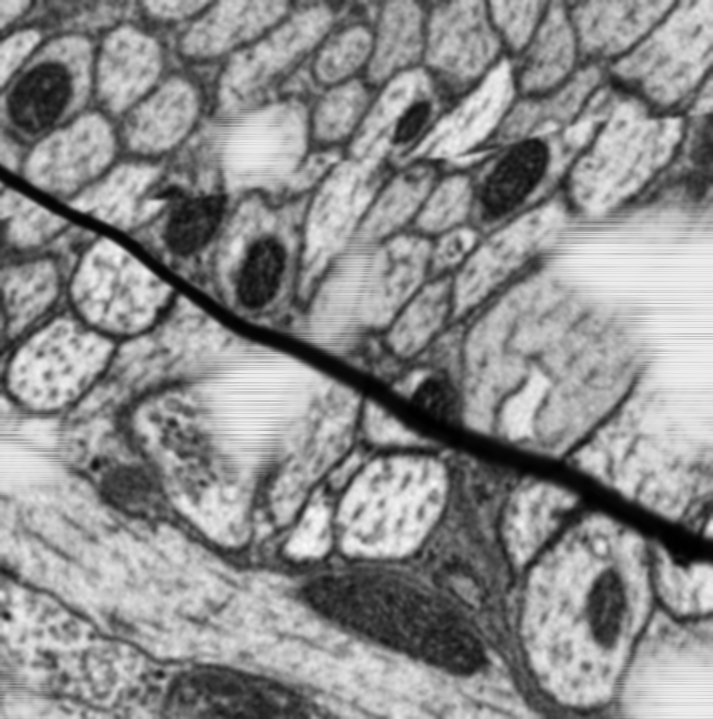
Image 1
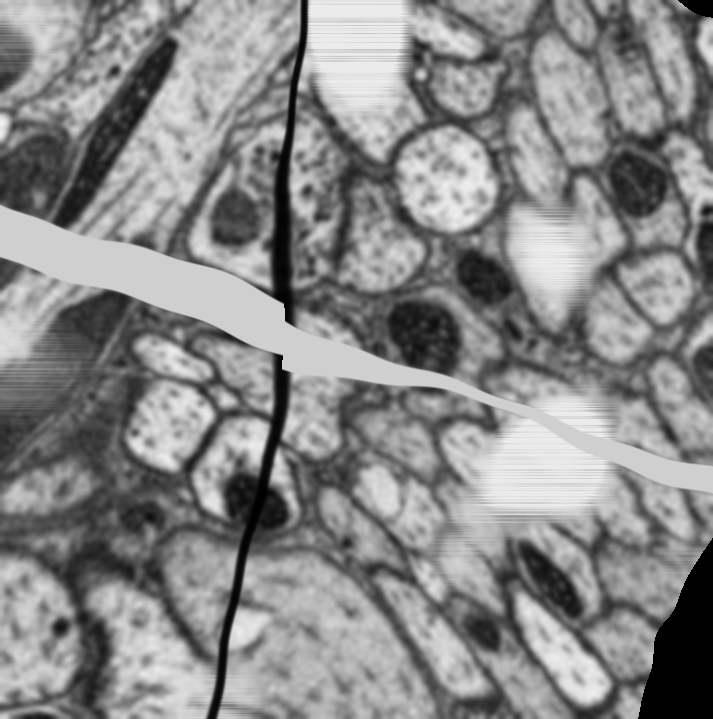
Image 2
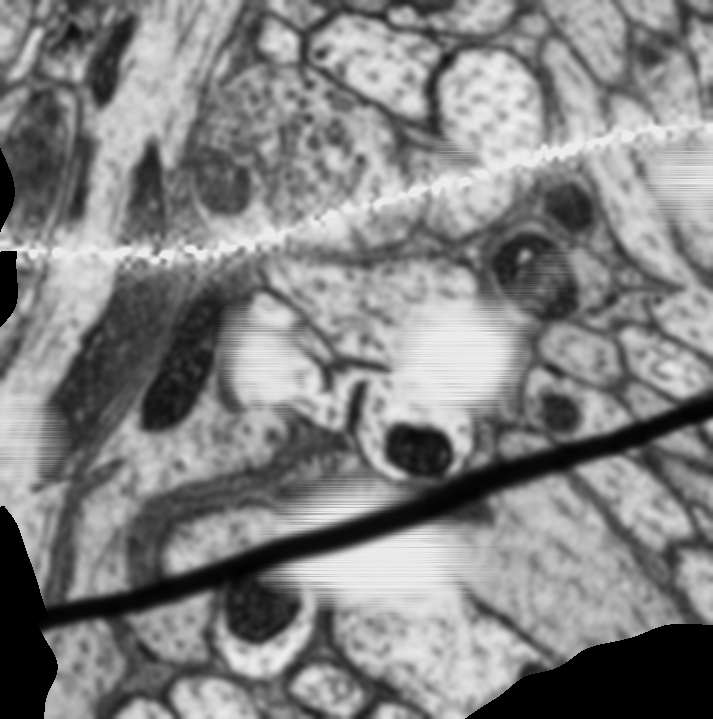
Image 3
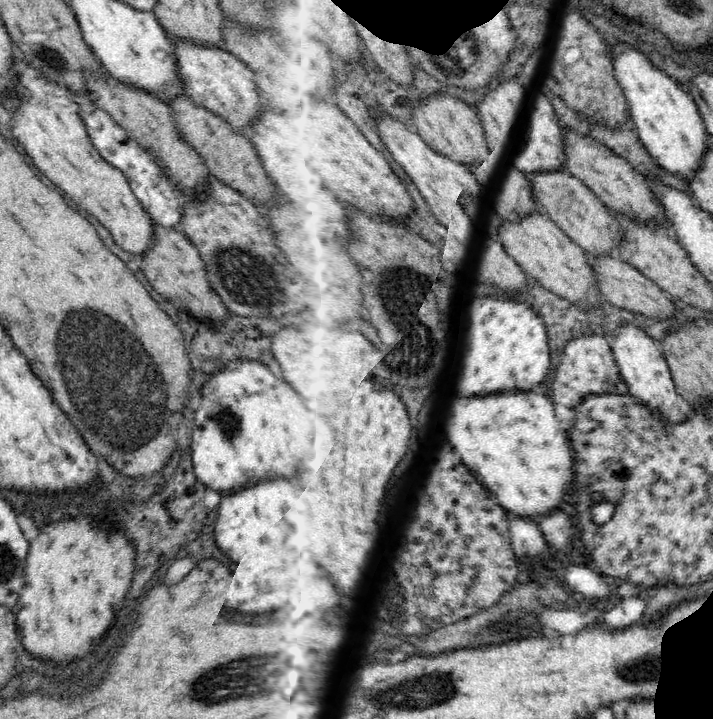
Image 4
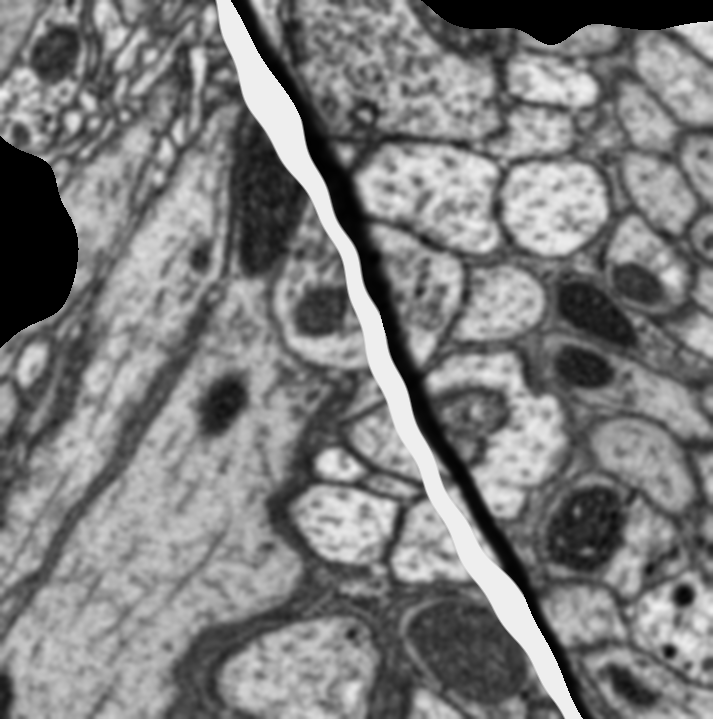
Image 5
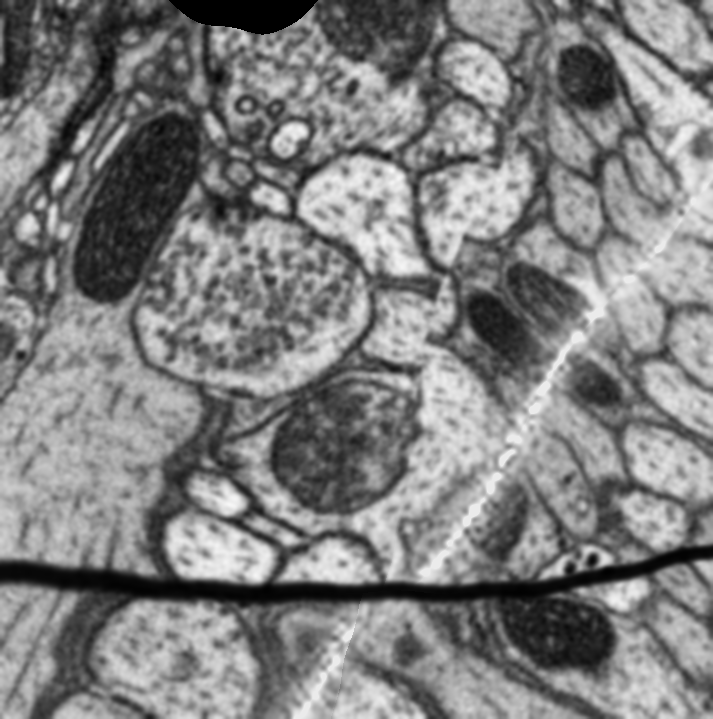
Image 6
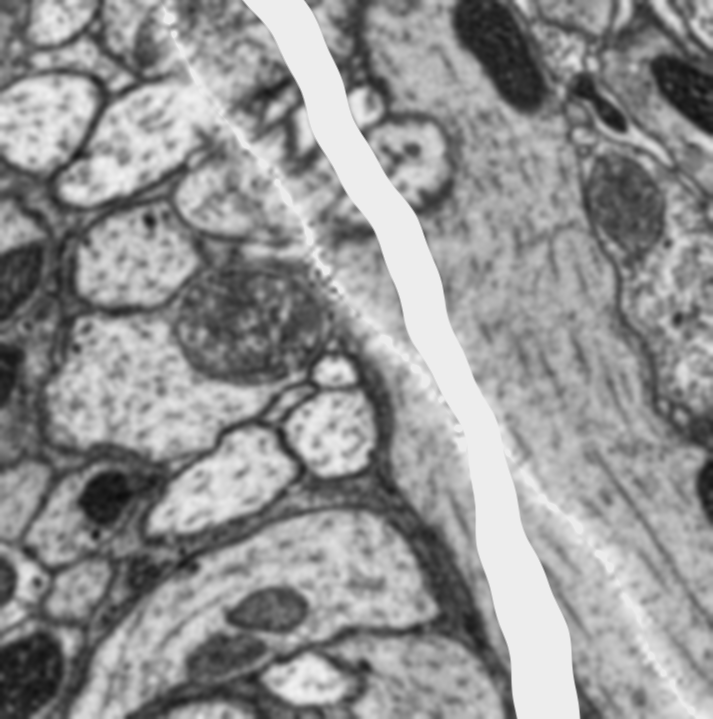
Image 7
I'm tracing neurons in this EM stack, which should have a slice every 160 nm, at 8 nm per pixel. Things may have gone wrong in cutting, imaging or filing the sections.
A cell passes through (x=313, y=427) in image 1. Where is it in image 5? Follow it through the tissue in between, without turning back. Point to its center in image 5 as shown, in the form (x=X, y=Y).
(x=503, y=443)

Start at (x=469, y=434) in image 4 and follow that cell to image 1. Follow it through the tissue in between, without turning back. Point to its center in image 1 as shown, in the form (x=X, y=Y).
(x=57, y=362)

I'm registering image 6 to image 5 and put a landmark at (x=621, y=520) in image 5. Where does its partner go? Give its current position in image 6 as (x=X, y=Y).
(x=514, y=494)

